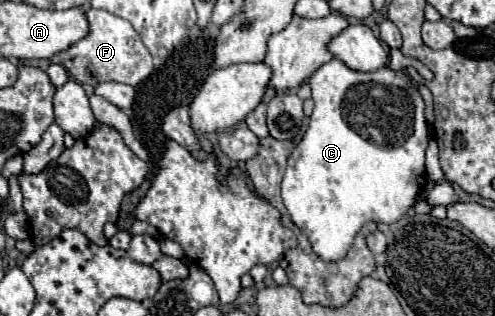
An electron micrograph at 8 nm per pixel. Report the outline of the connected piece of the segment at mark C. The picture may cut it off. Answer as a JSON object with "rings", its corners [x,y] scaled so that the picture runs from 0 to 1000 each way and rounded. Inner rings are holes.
{"rings":[[[665,190],[624,247],[624,272],[632,285],[636,348],[616,430],[584,494],[568,614],[592,709],[624,753],[632,797],[653,829],[685,829],[737,709],[794,709],[842,646],[842,614],[863,582],[859,475],[867,424],[859,329],[826,234],[818,222],[798,228],[786,209],[758,228],[717,228],[685,190]]]}

